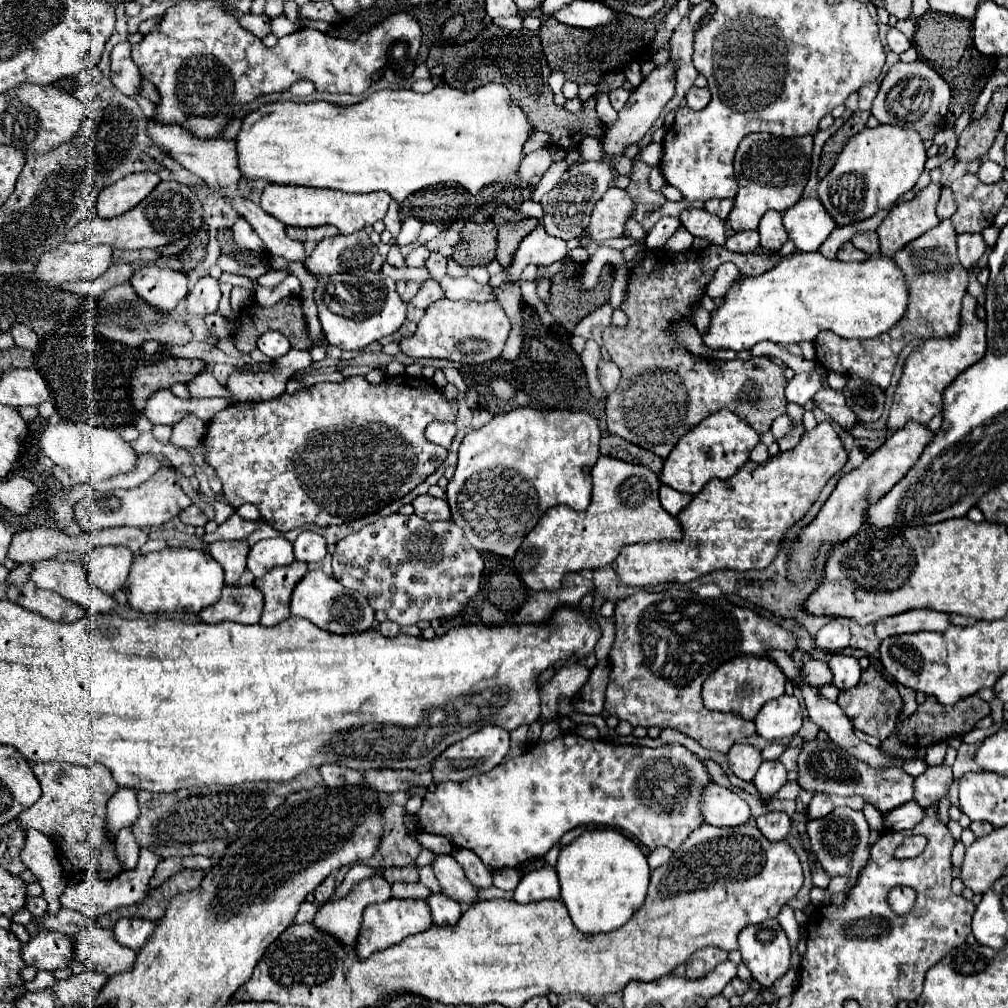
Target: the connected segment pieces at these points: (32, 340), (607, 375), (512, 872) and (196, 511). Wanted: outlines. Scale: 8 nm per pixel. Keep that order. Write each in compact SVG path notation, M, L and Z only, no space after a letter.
M14 323L14 329L10 329L10 333L12 333L14 343L18 347L36 351L36 347L38 347L38 335L34 331L30 331L30 327L26 327L22 323Z
M600 361L600 365L598 365L598 377L600 377L600 383L602 383L604 391L612 393L612 391L618 389L620 369L612 361Z
M498 869L498 871L494 871L494 887L498 887L498 889L516 889L518 881L520 881L518 869Z
M190 505L186 509L182 509L178 513L180 521L186 523L186 525L192 525L192 527L204 527L208 523L208 517L202 513L202 509L198 505Z

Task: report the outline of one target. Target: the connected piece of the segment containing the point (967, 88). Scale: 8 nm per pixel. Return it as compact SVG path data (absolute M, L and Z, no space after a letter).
M926 13L916 23L914 45L916 51L920 53L920 59L934 67L934 71L938 71L942 79L948 81L952 89L950 111L964 111L970 103L974 103L976 97L986 87L988 77L996 71L996 57L984 57L982 53L976 51L972 43L972 21L960 17Z

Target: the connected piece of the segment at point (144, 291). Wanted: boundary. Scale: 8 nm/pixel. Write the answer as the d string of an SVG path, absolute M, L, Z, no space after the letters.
M156 265L136 269L130 283L146 303L160 311L172 311L188 295L188 279L184 273Z

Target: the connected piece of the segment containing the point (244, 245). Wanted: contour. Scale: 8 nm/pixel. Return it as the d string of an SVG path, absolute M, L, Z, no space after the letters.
M238 217L238 221L232 227L232 233L234 233L234 243L238 245L238 249L256 251L256 253L266 251L266 247L262 247L262 239L258 239L258 233L250 227L246 219Z

